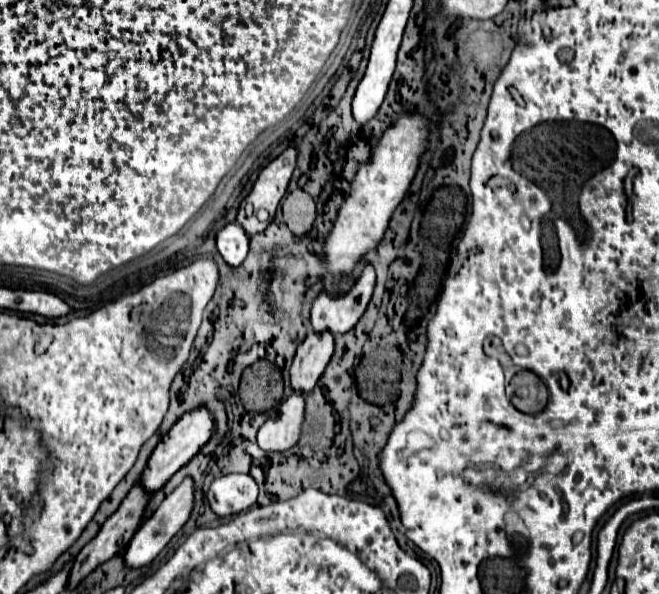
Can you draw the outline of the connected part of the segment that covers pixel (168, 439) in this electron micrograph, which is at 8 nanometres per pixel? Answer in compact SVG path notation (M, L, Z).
M205 405L193 409L193 411L187 411L171 429L169 433L159 441L159 445L155 447L155 451L151 453L149 461L147 461L147 467L139 479L141 487L145 491L149 491L149 495L153 495L155 491L159 491L161 487L165 487L165 483L183 467L187 465L207 443L209 439L213 437L213 431L215 431L215 419L213 415L209 413L209 409Z

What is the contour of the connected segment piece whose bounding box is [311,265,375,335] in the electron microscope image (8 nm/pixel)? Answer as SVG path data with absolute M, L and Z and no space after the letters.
M365 265L361 279L345 295L329 297L321 293L311 309L311 325L315 333L329 331L331 335L351 331L363 317L375 287L375 271L371 265Z

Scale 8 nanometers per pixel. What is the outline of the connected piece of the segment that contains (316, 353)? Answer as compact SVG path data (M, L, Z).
M307 335L295 353L291 365L291 387L293 391L307 397L323 375L327 363L333 357L333 337L331 335Z

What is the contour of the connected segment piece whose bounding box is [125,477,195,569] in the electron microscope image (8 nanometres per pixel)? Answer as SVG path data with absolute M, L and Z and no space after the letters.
M187 477L171 495L165 497L165 501L159 505L159 509L143 523L143 527L135 533L135 537L131 539L129 547L127 547L127 553L125 553L125 563L129 567L143 567L143 565L149 565L157 555L159 551L171 541L171 537L187 523L191 511L193 511L193 499L195 499L195 483L191 477Z

